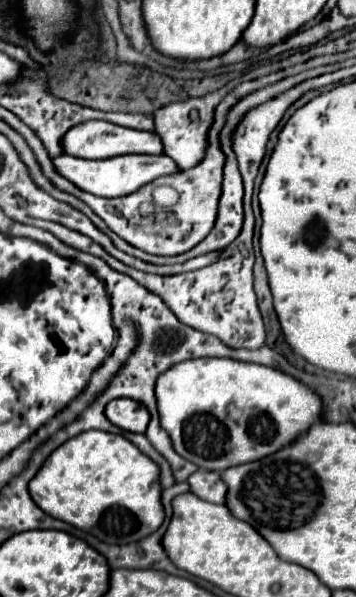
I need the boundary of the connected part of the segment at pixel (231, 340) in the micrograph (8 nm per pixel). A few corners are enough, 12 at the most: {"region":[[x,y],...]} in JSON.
{"region":[[57,222],[35,226],[103,258],[157,294],[183,324],[231,348],[267,340],[253,260],[233,254],[205,268],[155,276],[117,262]]}

